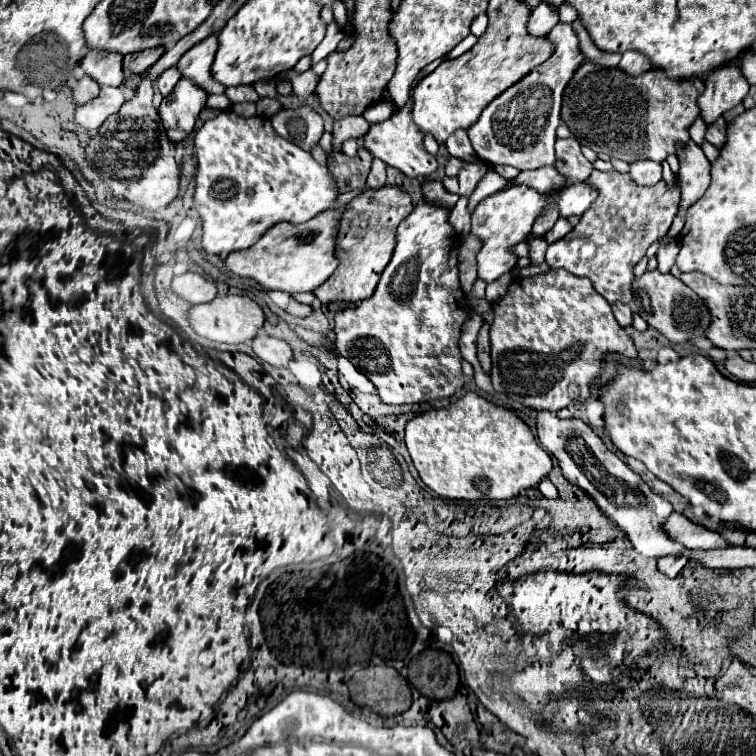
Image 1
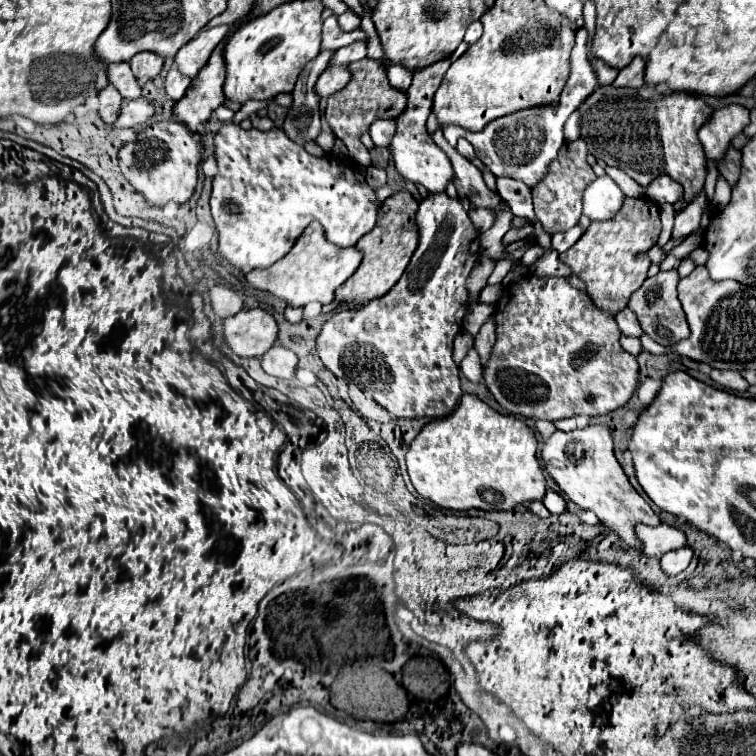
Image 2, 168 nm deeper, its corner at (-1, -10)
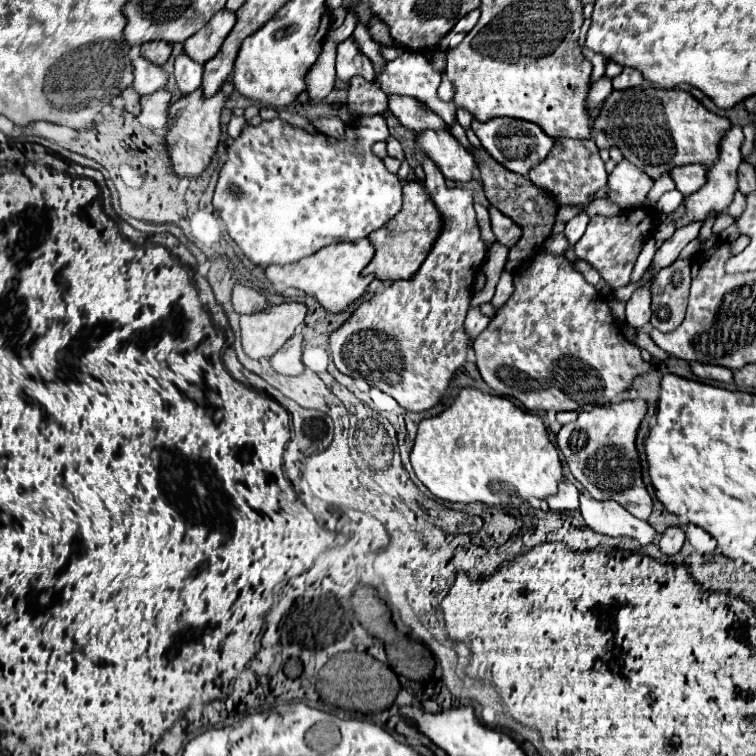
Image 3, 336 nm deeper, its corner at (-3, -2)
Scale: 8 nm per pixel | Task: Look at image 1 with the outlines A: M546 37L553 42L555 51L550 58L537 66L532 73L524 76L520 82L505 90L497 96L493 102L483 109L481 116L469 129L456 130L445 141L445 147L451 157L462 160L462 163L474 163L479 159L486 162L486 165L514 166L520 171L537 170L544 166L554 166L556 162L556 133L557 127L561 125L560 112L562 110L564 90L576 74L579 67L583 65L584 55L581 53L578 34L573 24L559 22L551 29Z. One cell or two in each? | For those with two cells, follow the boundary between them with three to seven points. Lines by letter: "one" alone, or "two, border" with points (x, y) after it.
A: two, border (466, 129), (465, 131), (472, 149), (479, 158)

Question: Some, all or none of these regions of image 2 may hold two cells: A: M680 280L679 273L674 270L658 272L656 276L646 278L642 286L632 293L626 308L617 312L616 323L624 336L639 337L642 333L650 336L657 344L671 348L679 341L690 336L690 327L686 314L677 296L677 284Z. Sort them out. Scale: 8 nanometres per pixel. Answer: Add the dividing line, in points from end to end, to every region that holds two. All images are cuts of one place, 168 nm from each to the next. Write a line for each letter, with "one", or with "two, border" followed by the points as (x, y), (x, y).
A: two, border (627, 306), (636, 317), (643, 332)

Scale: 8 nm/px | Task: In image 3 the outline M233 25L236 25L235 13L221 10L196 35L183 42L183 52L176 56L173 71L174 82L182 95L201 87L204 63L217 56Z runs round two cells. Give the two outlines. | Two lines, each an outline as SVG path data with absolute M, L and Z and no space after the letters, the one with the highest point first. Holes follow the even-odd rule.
M227 9L221 10L204 28L196 32L196 35L183 42L183 51L192 60L204 65L213 56L217 56L221 44L232 31L233 25L236 25L235 13L229 12Z
M184 51L178 54L175 60L173 71L174 82L178 85L182 95L191 94L202 85L204 65L192 60Z

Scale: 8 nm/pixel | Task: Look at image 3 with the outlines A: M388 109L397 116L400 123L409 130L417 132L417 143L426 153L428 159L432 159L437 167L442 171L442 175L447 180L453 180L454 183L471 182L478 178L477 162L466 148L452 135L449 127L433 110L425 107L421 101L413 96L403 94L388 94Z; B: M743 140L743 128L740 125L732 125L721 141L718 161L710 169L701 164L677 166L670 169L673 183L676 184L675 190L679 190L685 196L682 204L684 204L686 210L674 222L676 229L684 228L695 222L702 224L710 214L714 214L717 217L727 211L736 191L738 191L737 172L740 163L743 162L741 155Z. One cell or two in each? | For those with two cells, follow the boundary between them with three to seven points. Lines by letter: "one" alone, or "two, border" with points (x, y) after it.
A: two, border (448, 131), (430, 128), (423, 129), (417, 133)
B: two, border (709, 169), (707, 180), (703, 186), (693, 194), (685, 196)

